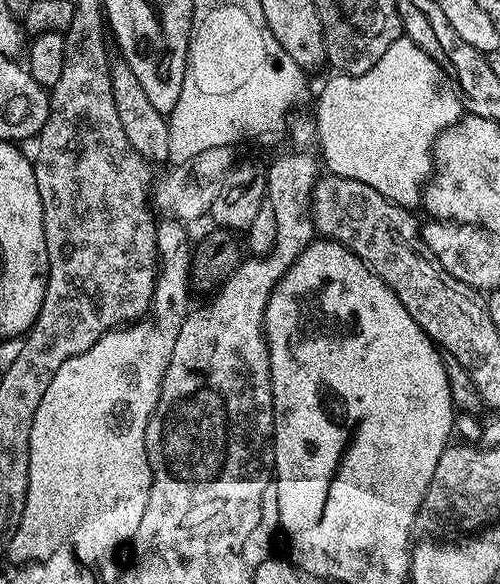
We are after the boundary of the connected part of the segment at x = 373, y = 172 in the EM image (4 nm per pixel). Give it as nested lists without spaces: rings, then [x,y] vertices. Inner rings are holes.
[[[403,36],[392,43],[388,52],[384,52],[368,72],[338,72],[333,75],[335,78],[323,84],[318,94],[318,111],[312,122],[316,127],[316,146],[322,149],[325,169],[327,166],[331,175],[368,184],[397,206],[414,208],[422,202],[422,191],[434,172],[434,143],[443,130],[464,114],[464,102],[457,93],[441,94],[438,91],[443,67],[434,63],[430,52],[415,39]]]

